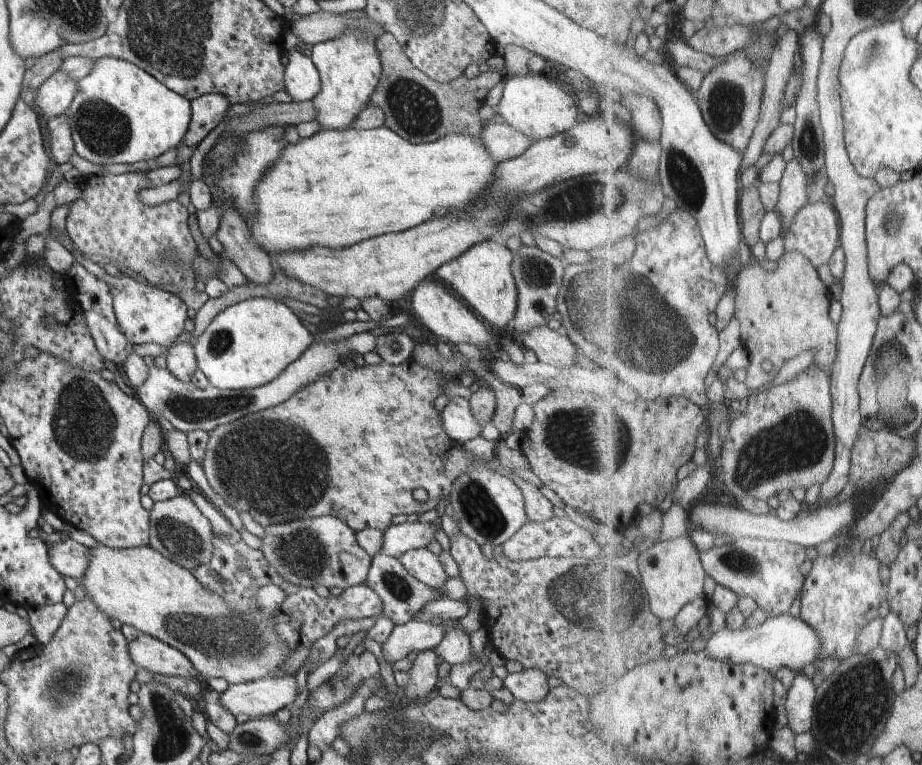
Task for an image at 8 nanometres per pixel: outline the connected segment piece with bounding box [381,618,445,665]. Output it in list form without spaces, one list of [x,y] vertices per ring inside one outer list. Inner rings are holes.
[[[412,619],[403,625],[395,625],[384,644],[381,644],[384,658],[391,665],[406,658],[410,652],[417,654],[432,651],[443,639],[444,623],[439,626]]]

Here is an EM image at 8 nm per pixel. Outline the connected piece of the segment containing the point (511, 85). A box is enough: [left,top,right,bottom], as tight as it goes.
[496,72,579,142]

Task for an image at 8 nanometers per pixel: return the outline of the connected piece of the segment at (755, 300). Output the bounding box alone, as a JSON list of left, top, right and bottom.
[737,251,840,392]

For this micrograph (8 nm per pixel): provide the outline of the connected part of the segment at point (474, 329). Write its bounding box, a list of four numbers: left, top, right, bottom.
[411,278,498,351]

